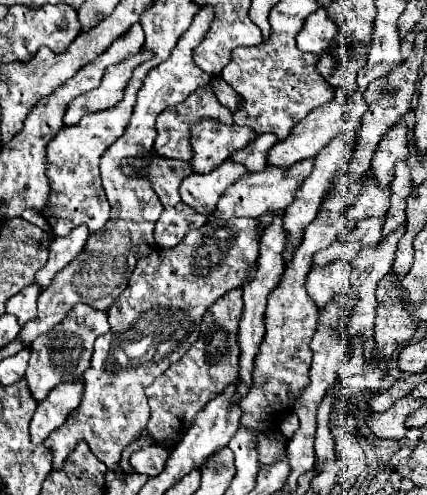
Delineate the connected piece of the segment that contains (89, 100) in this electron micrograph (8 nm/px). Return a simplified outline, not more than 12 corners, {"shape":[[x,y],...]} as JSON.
{"shape":[[151,53],[109,67],[97,89],[79,95],[67,109],[63,123],[75,125],[85,113],[113,107],[131,71]]}

